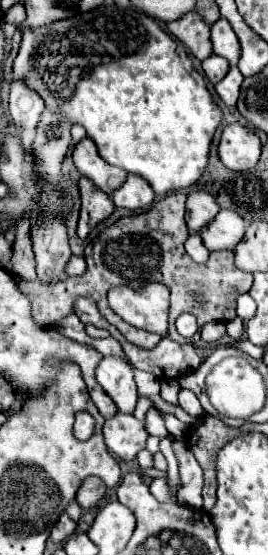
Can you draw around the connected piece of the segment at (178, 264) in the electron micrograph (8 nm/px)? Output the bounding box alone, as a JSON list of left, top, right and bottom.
[16,192,252,348]

